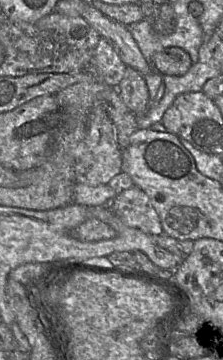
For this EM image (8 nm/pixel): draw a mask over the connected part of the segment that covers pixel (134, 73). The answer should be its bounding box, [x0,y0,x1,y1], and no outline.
[117,67,151,116]

